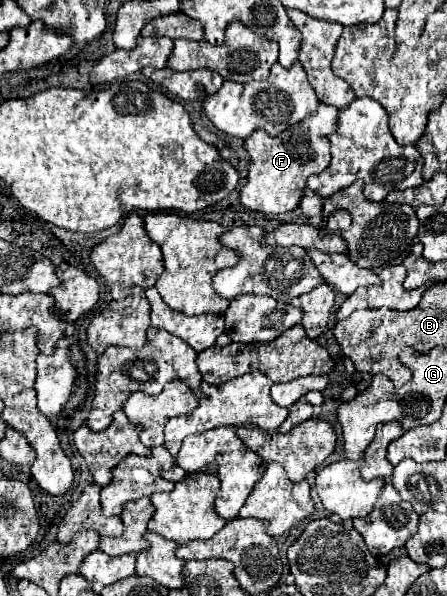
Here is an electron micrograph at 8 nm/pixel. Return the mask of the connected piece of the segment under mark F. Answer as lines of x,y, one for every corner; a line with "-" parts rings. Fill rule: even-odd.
321,103
319,111
313,117
297,123
295,127
283,131
277,137
271,137
261,129
253,131
243,141
243,149
249,153
249,175
239,195
241,205
259,211
263,215
279,215
293,211
299,205
307,177
327,169
331,161
329,135
335,129
337,129
337,107

